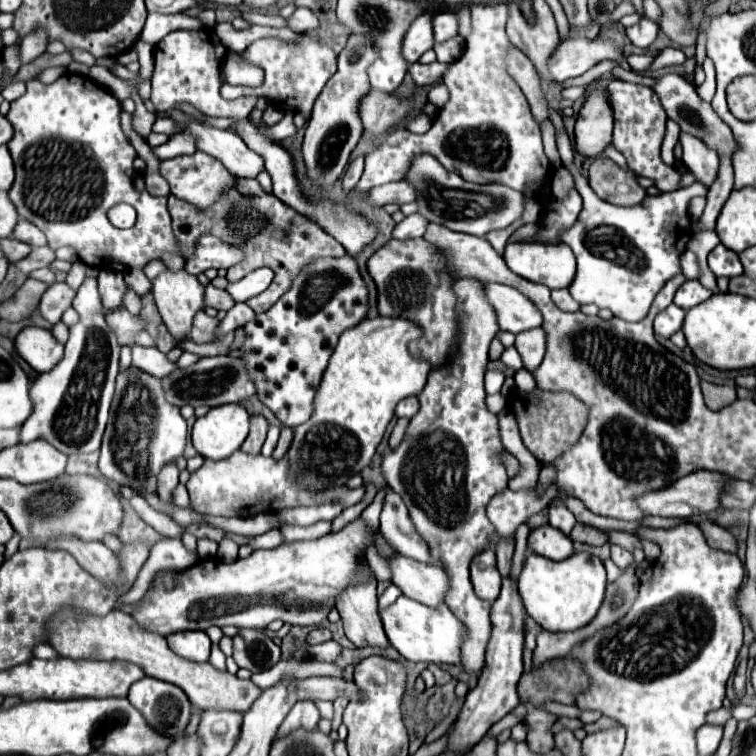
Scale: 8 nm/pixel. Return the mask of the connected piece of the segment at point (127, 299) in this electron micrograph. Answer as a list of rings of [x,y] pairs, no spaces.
[[[126,289],[126,293],[124,293],[124,301],[122,301],[122,305],[128,309],[128,311],[132,311],[132,313],[140,313],[140,307],[142,307],[142,303],[140,303],[140,297],[136,295],[136,291],[134,289]]]

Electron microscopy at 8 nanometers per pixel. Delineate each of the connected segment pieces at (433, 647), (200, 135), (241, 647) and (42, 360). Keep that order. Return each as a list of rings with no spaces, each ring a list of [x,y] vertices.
[[[400,595],[396,603],[392,603],[386,609],[380,609],[380,617],[388,641],[406,661],[424,661],[436,665],[446,665],[446,663],[456,665],[462,661],[462,643],[468,637],[468,629],[448,609],[446,603],[440,603],[440,607],[428,607],[406,595]]]
[[[188,121],[182,125],[182,129],[194,137],[198,151],[216,157],[234,177],[256,177],[264,169],[262,157],[248,149],[236,133],[228,133],[226,129],[200,121]]]
[[[240,629],[234,637],[234,661],[252,673],[272,669],[280,661],[280,647],[256,629]]]
[[[26,327],[14,339],[14,345],[22,359],[32,365],[34,371],[52,371],[64,357],[64,345],[54,339],[48,329]]]

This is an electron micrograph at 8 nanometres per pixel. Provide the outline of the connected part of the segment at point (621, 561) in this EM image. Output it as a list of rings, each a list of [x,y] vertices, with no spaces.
[[[612,545],[612,561],[614,561],[618,567],[626,569],[626,567],[630,567],[630,565],[634,563],[634,555],[632,555],[628,549],[620,547],[620,545]]]

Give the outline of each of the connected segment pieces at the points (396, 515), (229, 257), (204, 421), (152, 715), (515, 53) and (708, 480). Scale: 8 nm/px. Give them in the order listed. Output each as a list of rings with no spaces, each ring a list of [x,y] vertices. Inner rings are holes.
[[[386,487],[386,497],[384,497],[384,507],[380,515],[380,535],[402,555],[410,555],[412,559],[434,563],[430,559],[426,543],[418,539],[418,533],[414,531],[408,515],[406,515],[406,505],[402,503],[400,495],[396,495],[392,489]]]
[[[204,235],[198,241],[194,257],[190,257],[186,261],[186,271],[190,271],[192,275],[198,275],[198,273],[204,273],[210,267],[214,267],[214,269],[220,269],[220,267],[228,269],[230,265],[240,263],[240,261],[242,261],[242,251],[222,243],[216,237]]]
[[[242,405],[212,407],[192,427],[192,445],[204,459],[230,457],[246,441],[250,415]]]
[[[144,677],[130,687],[128,701],[144,715],[156,733],[168,739],[184,735],[192,705],[180,687]]]
[[[510,45],[508,53],[506,53],[506,69],[512,75],[512,79],[520,85],[520,89],[524,91],[524,95],[532,107],[534,119],[538,123],[544,121],[548,117],[548,107],[546,107],[546,99],[540,91],[540,79],[536,75],[532,61],[518,47]]]
[[[694,471],[662,489],[656,491],[646,491],[642,493],[636,503],[638,507],[648,513],[648,515],[658,515],[658,517],[692,517],[692,515],[702,515],[714,511],[718,503],[718,495],[722,493],[722,479],[726,479],[724,473],[714,473],[714,471]]]

